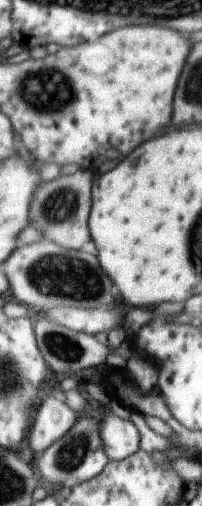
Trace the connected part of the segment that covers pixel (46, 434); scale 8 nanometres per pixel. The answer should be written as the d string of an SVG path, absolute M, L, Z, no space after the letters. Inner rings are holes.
M46 396L42 399L42 405L35 411L35 423L26 442L33 453L43 453L61 437L65 437L77 421L79 413L73 411L65 401Z

